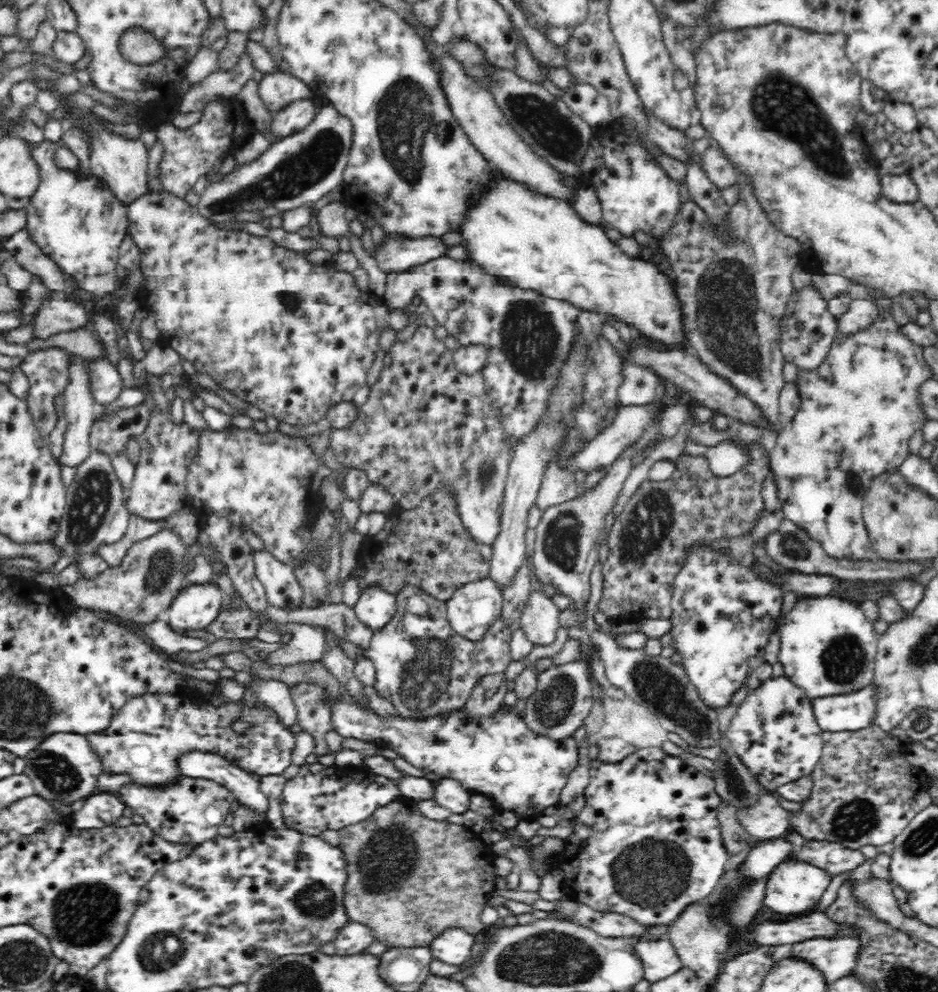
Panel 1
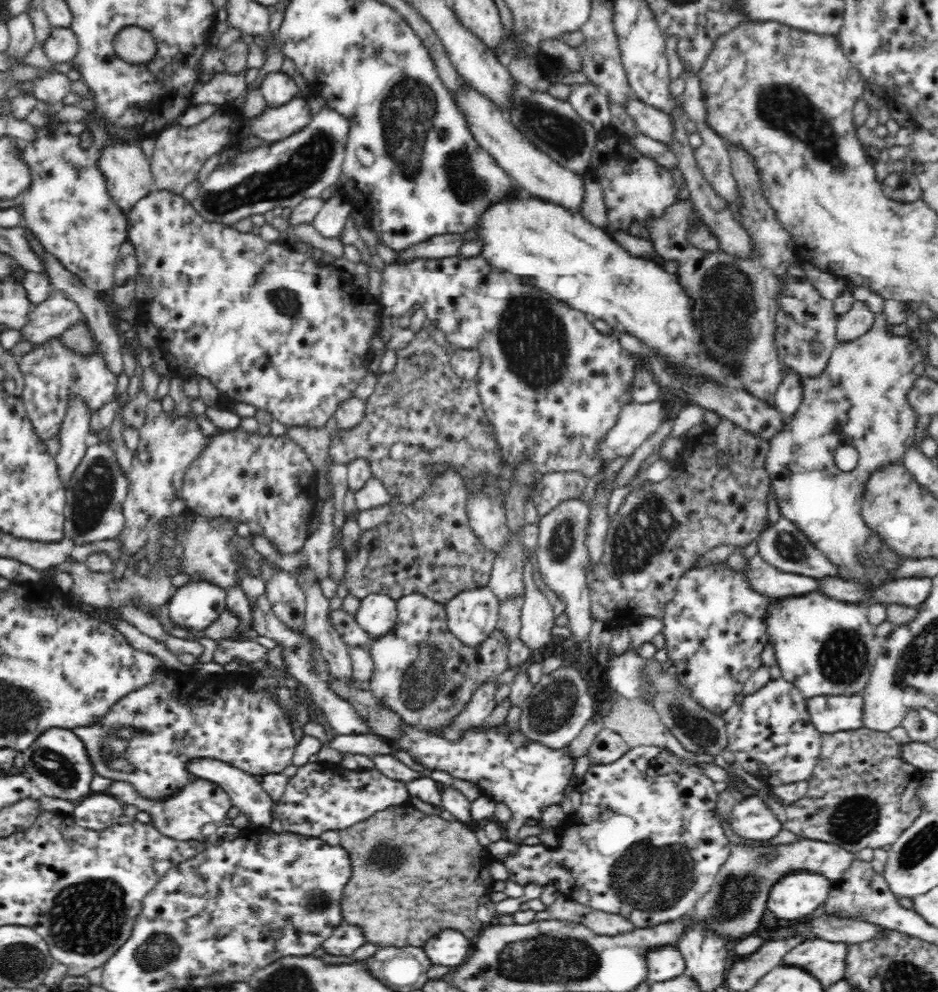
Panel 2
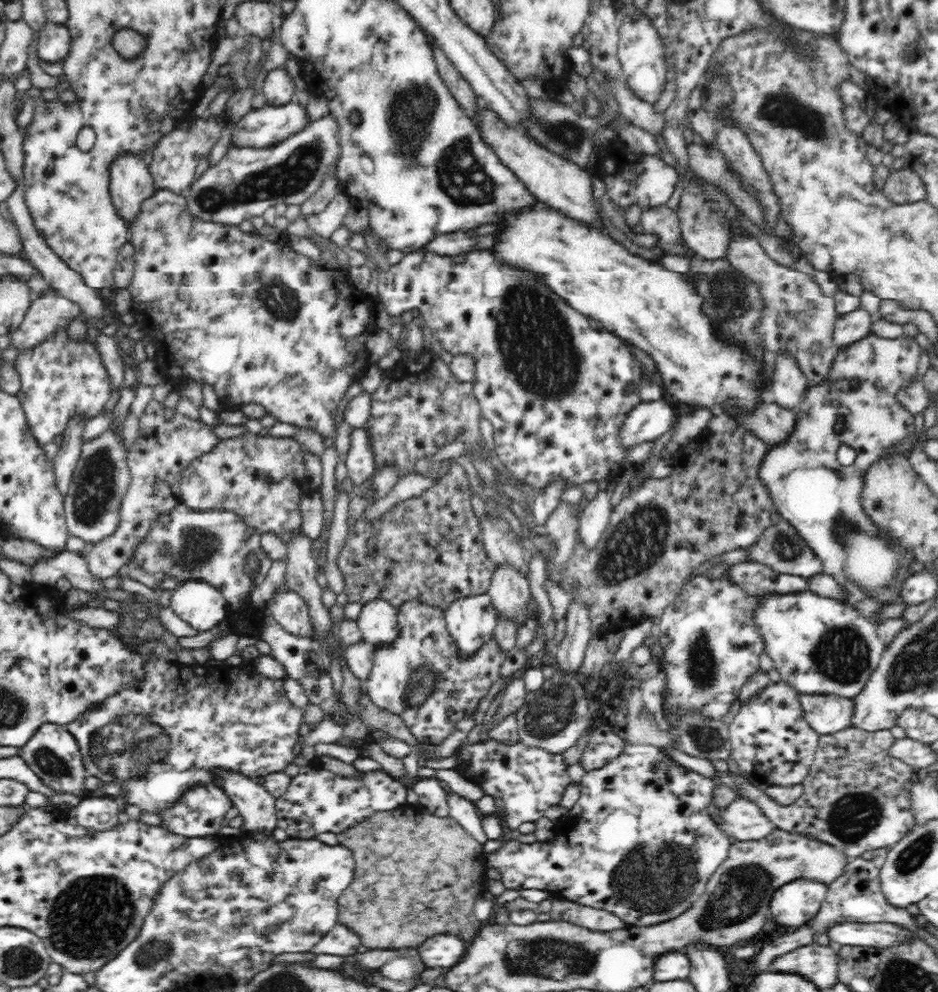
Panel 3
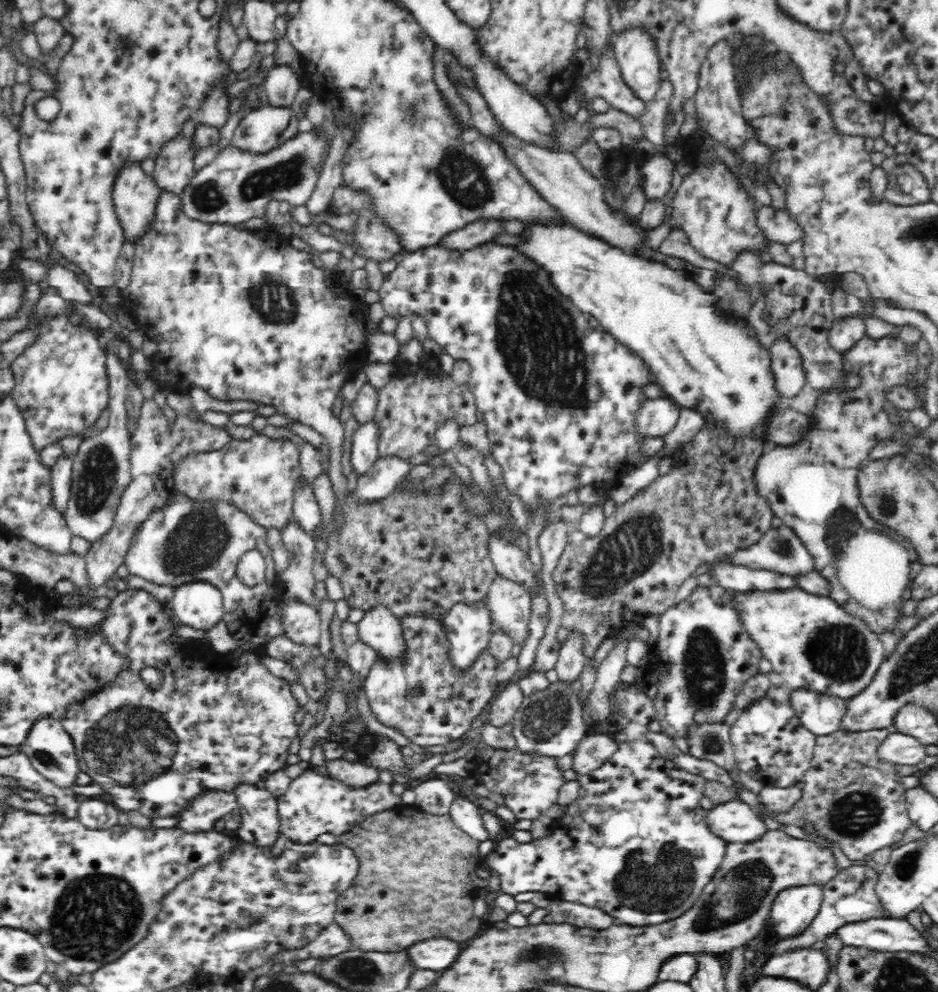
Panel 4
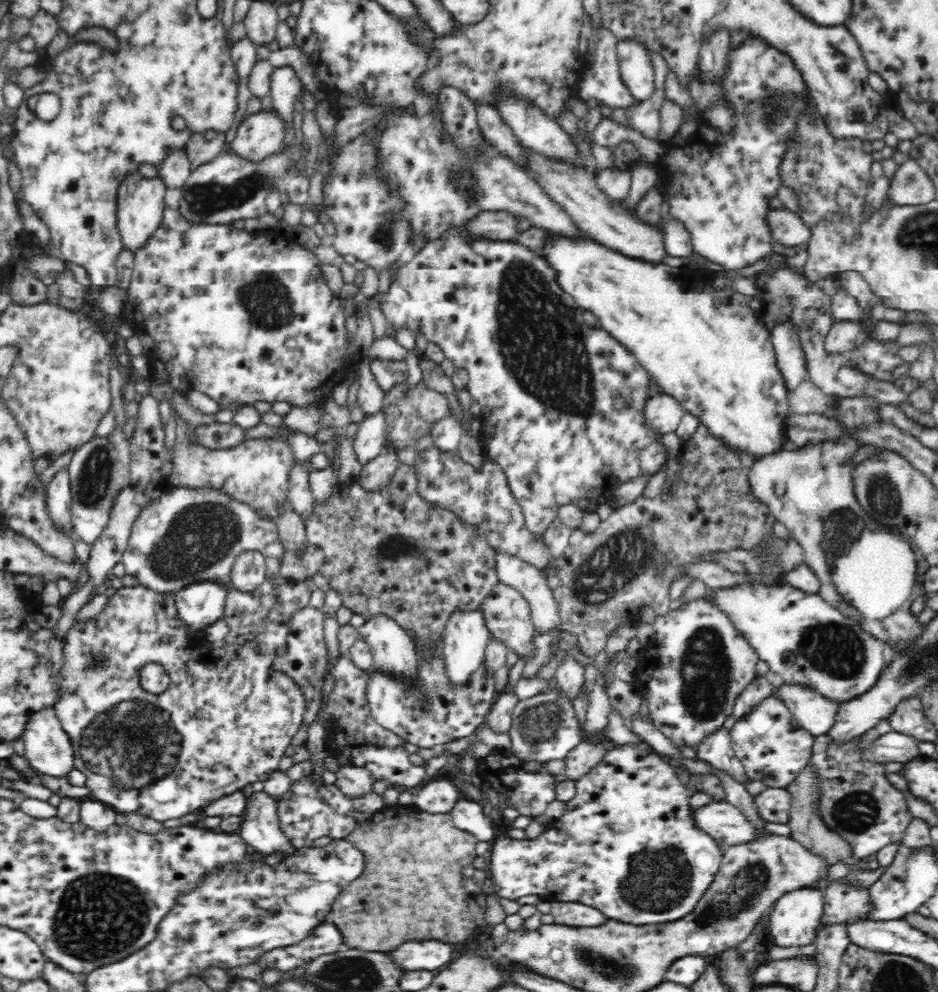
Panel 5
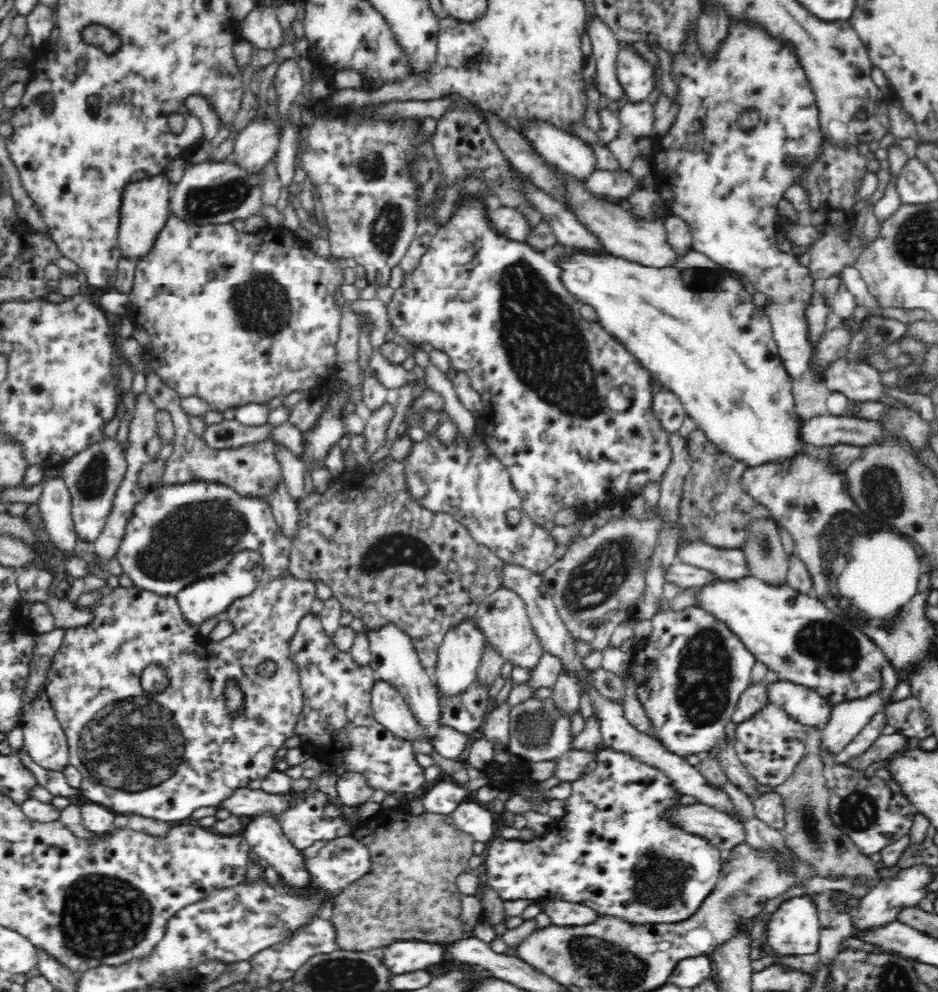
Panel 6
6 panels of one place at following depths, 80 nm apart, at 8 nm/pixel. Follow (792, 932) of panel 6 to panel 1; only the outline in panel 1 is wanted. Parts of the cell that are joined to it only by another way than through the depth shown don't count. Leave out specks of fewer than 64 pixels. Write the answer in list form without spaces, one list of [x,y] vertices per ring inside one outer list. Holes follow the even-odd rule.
[[[788,857],[777,864],[773,871],[767,876],[762,906],[768,907],[776,912],[777,917],[790,914],[799,916],[816,909],[818,901],[827,890],[832,874],[819,866],[812,865],[798,857]]]

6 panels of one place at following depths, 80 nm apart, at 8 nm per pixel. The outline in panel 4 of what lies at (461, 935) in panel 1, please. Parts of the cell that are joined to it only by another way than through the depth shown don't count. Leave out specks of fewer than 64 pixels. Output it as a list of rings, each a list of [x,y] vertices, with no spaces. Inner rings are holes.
[[[434,937],[416,942],[407,949],[410,959],[418,969],[446,970],[454,965],[460,956],[460,941],[446,937]]]

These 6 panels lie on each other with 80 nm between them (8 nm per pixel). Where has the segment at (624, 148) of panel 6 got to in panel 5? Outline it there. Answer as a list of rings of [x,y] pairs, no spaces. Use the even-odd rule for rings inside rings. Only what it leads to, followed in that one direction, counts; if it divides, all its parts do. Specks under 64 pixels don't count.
[[[658,88],[648,100],[640,100],[637,106],[626,109],[630,117],[630,128],[642,133],[646,138],[658,140],[660,136],[660,114],[662,106],[668,100],[666,88]]]

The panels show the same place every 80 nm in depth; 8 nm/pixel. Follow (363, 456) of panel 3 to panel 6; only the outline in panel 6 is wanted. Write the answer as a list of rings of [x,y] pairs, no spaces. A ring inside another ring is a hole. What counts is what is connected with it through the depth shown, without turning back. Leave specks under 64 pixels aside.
[[[386,403],[384,407],[373,411],[370,418],[366,420],[366,426],[361,433],[364,436],[364,452],[368,457],[378,452],[378,448],[385,445],[387,430],[394,417],[394,407],[390,403]]]

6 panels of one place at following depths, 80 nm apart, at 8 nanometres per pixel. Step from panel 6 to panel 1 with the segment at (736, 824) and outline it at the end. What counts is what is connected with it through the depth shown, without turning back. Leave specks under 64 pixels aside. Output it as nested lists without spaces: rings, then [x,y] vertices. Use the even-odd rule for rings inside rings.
[[[764,793],[758,804],[737,810],[737,818],[754,840],[766,840],[791,830],[792,811],[782,808],[774,794]]]

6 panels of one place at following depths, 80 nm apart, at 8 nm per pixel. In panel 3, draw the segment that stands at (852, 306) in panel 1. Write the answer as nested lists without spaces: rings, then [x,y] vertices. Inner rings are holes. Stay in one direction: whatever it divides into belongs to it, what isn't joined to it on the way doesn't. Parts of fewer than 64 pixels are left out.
[[[860,306],[852,312],[843,314],[835,322],[834,343],[838,348],[844,348],[872,331],[872,312]]]

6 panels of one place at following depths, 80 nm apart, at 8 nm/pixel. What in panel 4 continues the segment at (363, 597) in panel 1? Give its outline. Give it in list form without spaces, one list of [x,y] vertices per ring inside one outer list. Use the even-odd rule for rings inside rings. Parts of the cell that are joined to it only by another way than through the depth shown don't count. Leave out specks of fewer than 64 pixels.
[[[382,603],[364,611],[357,623],[361,641],[376,651],[376,656],[397,657],[403,651],[399,618]]]

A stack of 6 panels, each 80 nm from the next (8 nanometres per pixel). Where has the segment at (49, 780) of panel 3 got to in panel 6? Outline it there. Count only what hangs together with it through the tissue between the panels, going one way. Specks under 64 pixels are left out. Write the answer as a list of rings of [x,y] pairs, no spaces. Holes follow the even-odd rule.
[[[41,699],[22,718],[23,748],[34,764],[50,772],[70,765],[68,739],[49,700]]]

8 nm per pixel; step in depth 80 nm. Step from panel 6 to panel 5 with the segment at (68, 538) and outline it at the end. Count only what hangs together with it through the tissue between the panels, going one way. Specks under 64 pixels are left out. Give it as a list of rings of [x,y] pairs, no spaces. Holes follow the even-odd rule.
[[[60,468],[46,486],[46,507],[56,526],[71,533],[71,479],[69,468]]]

